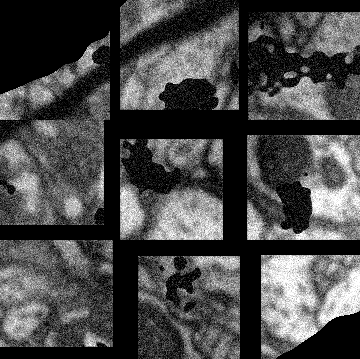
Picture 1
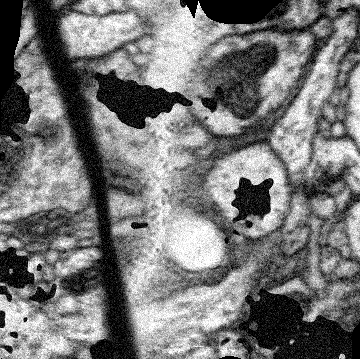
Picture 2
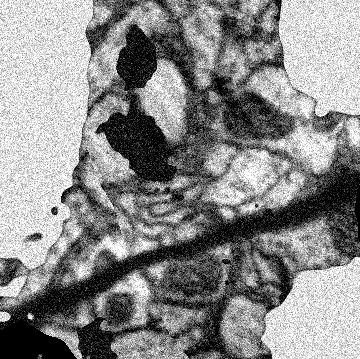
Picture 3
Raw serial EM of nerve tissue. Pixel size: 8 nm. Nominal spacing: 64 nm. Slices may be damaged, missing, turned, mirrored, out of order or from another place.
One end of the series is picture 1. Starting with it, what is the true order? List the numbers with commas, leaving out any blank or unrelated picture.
1, 2, 3

